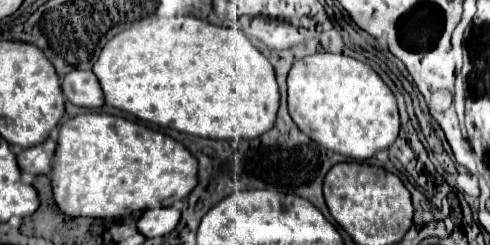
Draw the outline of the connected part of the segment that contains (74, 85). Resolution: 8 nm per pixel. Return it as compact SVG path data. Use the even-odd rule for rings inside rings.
M76 70L64 76L62 90L68 102L76 106L100 108L104 104L104 92L100 88L100 82L96 80L96 74L90 70Z

